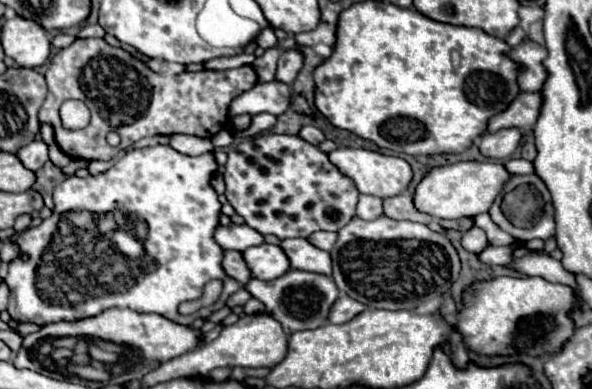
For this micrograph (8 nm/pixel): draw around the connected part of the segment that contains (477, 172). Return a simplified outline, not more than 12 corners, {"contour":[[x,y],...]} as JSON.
{"contour":[[502,163],[434,167],[416,187],[438,219],[486,213],[512,175]]}

